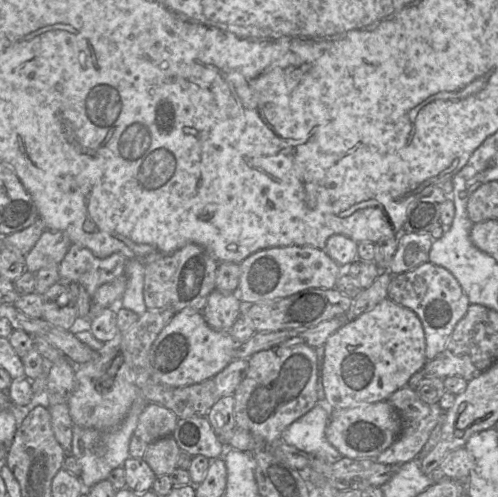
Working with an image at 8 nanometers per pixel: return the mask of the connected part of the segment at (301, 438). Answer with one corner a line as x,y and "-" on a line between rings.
316,404
305,415
291,423
281,439
313,457
335,462
343,456
325,436
329,416
330,409
327,406

